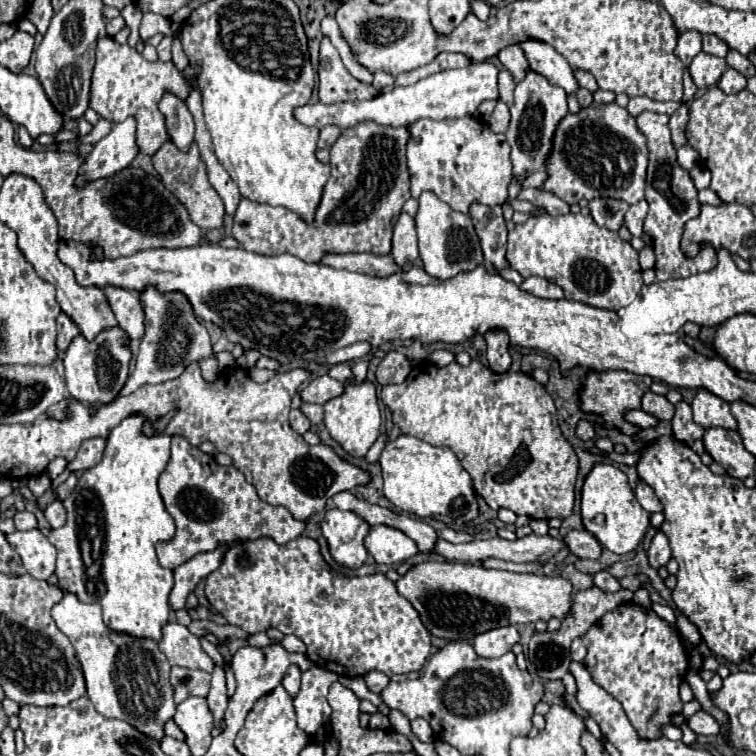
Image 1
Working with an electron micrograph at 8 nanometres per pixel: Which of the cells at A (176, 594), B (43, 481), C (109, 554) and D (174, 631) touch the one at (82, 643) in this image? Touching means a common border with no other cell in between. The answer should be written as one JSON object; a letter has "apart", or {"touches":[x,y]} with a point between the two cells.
{"A":"apart","B":"apart","C":{"touches":[104,620]},"D":{"touches":[163,654]}}

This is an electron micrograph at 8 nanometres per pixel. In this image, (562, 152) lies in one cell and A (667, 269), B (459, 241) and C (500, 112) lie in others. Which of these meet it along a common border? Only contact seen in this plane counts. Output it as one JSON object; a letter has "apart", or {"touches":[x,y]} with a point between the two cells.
{"A":{"touches":[647,154]},"B":"apart","C":"apart"}

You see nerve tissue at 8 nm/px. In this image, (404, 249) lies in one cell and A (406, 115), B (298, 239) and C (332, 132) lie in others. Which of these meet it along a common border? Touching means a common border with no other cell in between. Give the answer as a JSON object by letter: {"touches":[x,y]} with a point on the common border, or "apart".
{"A":"apart","B":{"touches":[392,232]},"C":"apart"}

